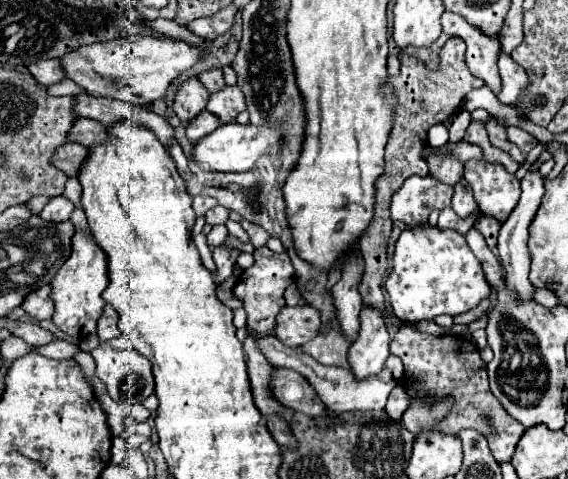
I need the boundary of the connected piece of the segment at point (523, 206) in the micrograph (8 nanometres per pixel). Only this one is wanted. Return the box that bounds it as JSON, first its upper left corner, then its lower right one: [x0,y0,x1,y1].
[498,171,544,299]

